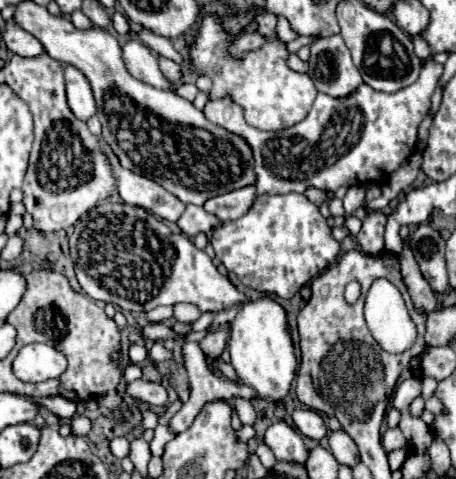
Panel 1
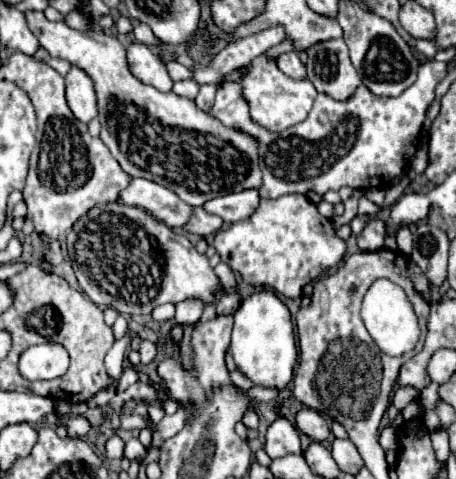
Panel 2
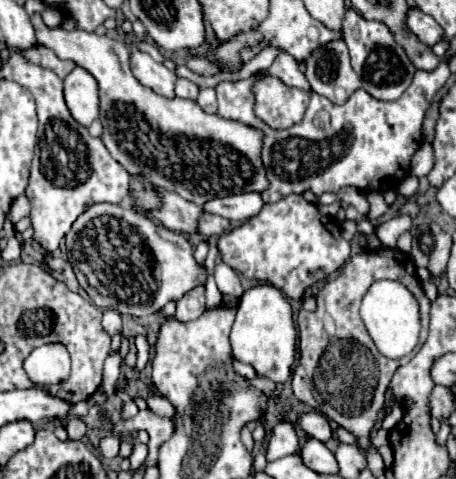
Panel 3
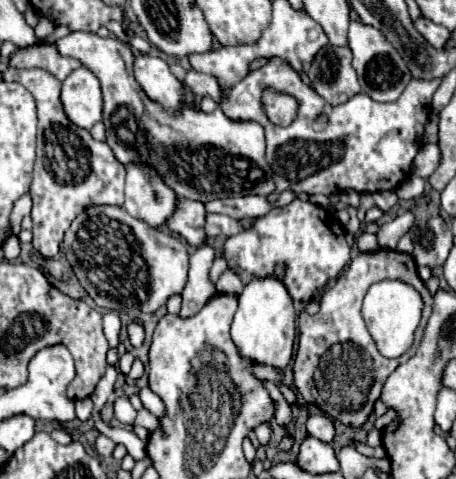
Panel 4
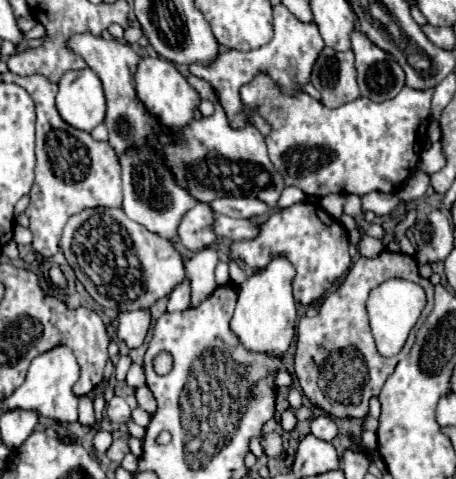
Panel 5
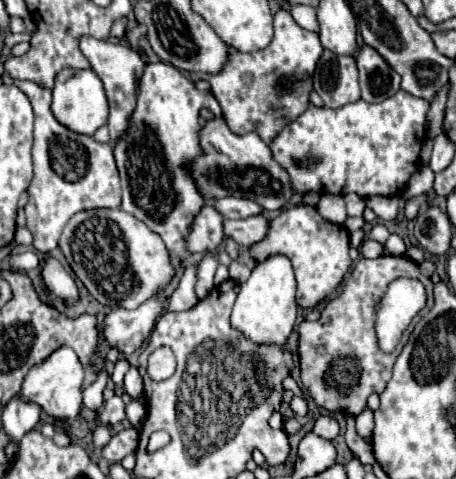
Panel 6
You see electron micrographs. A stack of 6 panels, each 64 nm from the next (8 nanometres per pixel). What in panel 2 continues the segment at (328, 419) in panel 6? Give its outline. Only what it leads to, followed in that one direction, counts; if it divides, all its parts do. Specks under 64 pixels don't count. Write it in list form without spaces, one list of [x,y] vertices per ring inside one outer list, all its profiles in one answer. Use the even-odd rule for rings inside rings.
[[[304,408],[296,414],[296,426],[316,442],[324,442],[330,436],[330,426],[326,418],[320,412],[310,408]]]

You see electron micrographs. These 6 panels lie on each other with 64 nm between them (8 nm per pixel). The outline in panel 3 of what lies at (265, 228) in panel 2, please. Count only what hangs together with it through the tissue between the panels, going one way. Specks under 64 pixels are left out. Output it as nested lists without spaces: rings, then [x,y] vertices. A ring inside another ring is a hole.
[[[284,196],[284,200],[278,200],[276,204],[266,204],[262,212],[250,218],[244,226],[238,226],[232,232],[220,236],[218,250],[222,254],[222,260],[230,268],[238,270],[246,278],[274,284],[280,290],[284,290],[288,298],[294,298],[294,300],[300,300],[310,286],[334,274],[350,258],[350,242],[342,238],[338,222],[334,222],[334,218],[330,216],[320,214],[318,206],[312,202],[306,202],[302,196]]]

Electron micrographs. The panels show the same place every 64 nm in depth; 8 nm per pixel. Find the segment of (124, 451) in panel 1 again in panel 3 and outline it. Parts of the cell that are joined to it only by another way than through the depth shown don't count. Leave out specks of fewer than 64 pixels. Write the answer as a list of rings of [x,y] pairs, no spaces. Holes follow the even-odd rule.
[[[104,436],[100,440],[100,452],[108,460],[114,458],[114,456],[118,456],[118,448],[120,448],[120,440],[116,436]]]

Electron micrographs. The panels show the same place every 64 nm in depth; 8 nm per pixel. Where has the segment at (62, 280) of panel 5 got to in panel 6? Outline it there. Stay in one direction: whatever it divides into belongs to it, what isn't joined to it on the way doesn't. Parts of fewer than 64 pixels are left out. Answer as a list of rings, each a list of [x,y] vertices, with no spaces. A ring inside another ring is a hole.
[[[46,258],[40,270],[40,278],[44,288],[56,296],[66,306],[72,306],[80,298],[80,290],[74,282],[74,278],[62,268],[62,264],[56,258]]]

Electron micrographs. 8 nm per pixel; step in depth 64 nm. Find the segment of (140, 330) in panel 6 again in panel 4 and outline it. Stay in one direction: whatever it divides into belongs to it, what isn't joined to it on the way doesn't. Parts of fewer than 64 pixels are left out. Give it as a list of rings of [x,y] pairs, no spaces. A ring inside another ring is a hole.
[[[132,320],[130,324],[126,324],[126,332],[130,338],[130,344],[136,348],[144,342],[144,326],[138,320]]]

